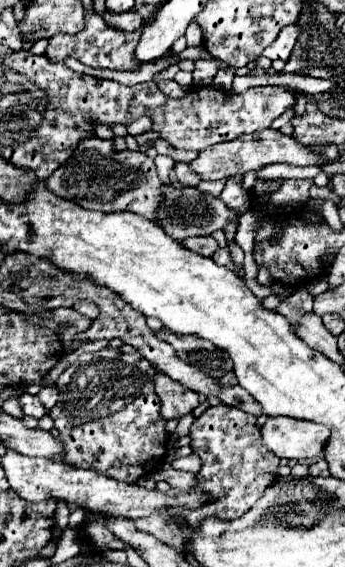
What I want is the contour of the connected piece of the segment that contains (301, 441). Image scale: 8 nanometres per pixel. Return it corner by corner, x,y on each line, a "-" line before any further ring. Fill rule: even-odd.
269,417
261,427
261,441
277,457
307,459
321,455
329,427
307,423
293,417

